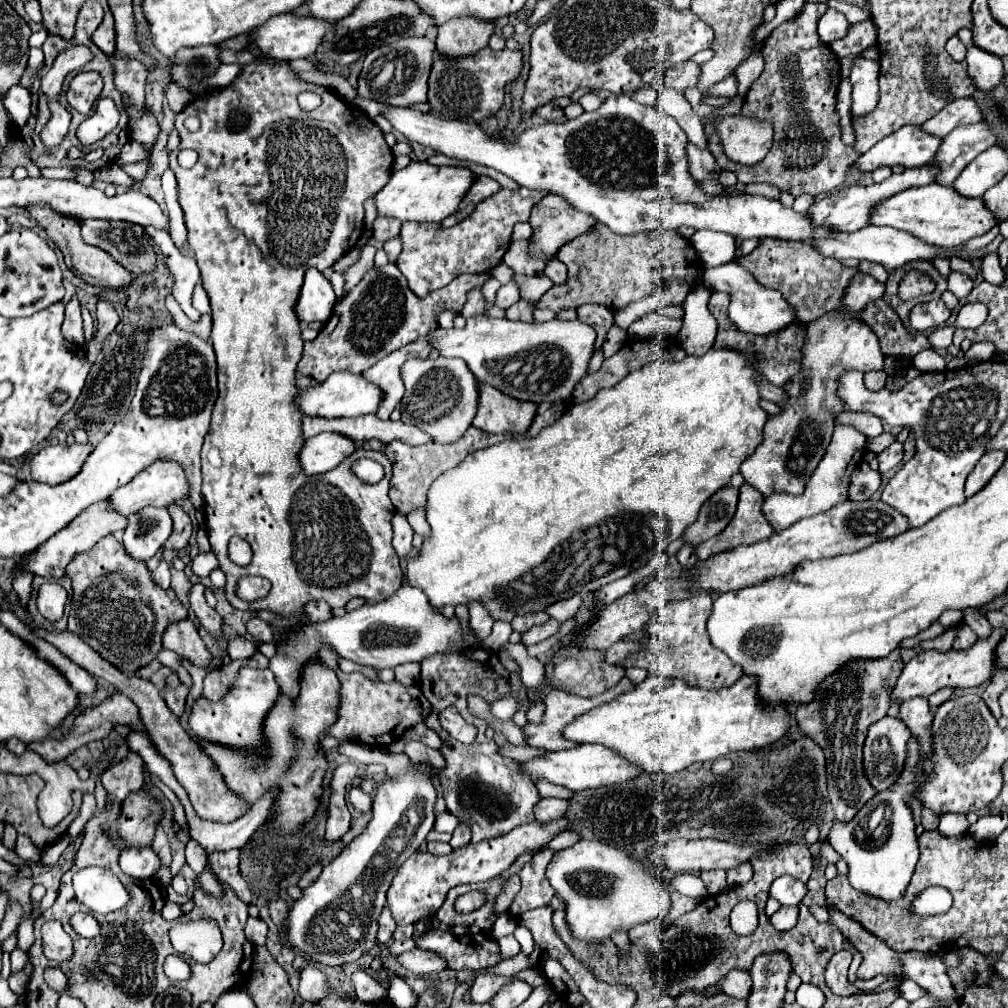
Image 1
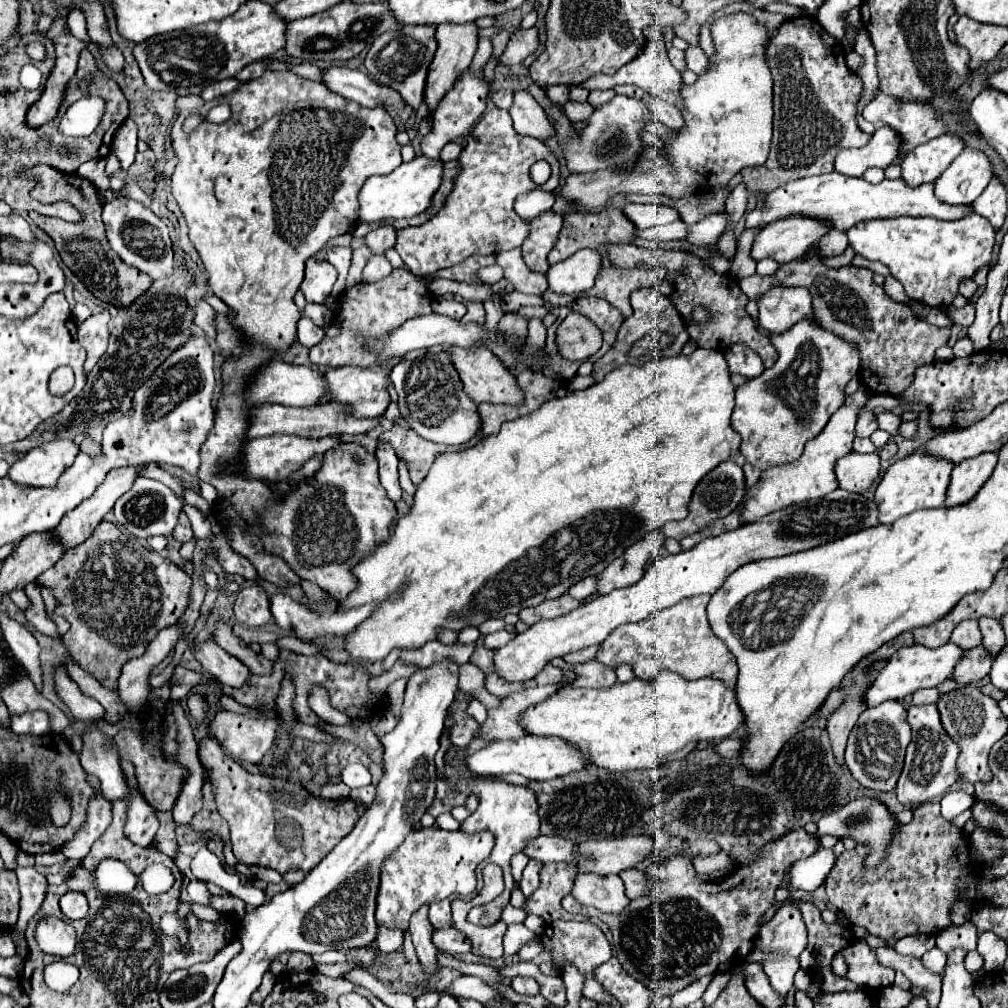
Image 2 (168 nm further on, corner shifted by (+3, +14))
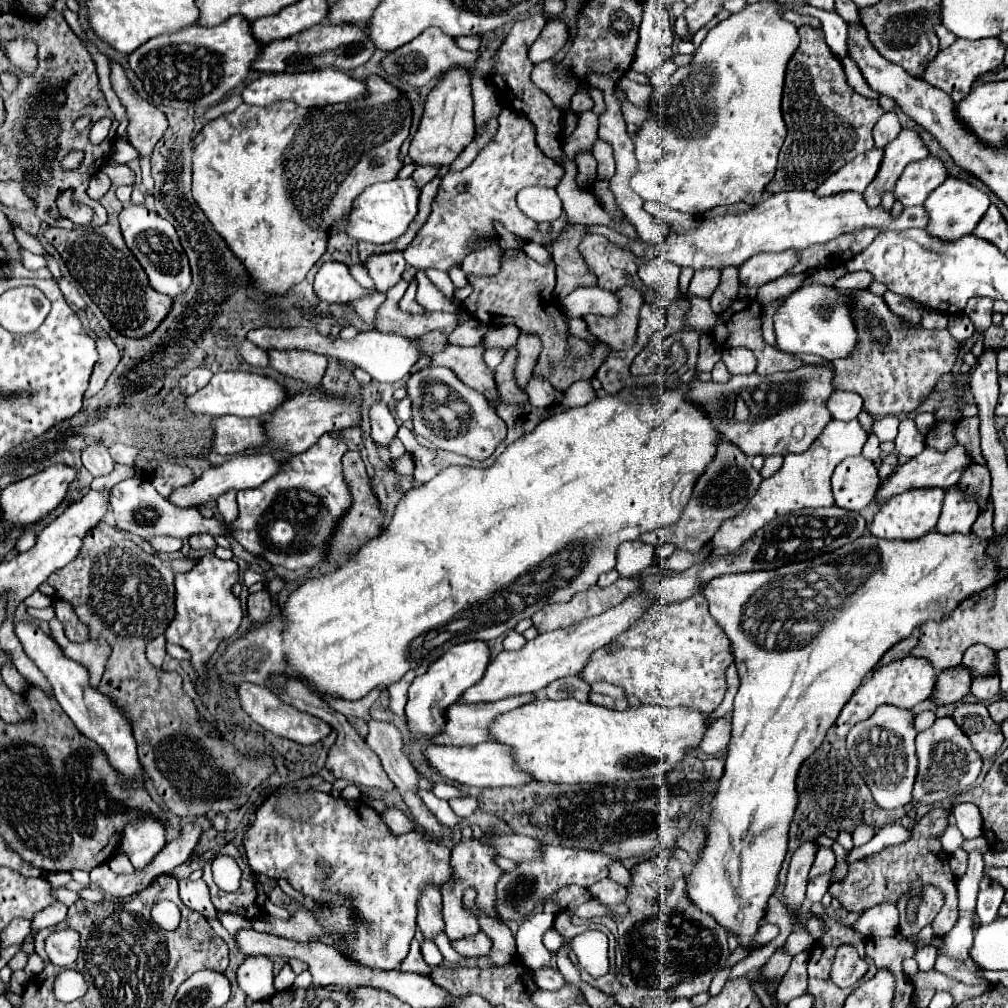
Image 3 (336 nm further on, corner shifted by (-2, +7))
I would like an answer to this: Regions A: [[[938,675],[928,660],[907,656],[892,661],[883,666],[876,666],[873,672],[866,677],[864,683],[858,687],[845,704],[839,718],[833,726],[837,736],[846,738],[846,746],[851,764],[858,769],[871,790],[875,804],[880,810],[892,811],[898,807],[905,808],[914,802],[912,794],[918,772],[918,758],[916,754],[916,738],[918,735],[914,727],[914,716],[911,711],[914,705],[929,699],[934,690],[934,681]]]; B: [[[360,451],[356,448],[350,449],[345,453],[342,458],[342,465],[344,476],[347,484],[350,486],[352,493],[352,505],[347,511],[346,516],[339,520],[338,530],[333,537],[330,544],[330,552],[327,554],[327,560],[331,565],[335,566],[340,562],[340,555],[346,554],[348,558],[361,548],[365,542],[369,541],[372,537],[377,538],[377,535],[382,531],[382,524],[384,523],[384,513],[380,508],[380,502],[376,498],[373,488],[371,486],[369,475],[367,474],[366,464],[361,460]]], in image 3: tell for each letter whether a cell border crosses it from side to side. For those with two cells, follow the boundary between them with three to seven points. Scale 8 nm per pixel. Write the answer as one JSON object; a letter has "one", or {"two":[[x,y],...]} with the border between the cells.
{"A":{"two":[[910,710],[891,704],[881,704],[867,718],[858,722],[845,735],[846,737]]},"B":"one"}

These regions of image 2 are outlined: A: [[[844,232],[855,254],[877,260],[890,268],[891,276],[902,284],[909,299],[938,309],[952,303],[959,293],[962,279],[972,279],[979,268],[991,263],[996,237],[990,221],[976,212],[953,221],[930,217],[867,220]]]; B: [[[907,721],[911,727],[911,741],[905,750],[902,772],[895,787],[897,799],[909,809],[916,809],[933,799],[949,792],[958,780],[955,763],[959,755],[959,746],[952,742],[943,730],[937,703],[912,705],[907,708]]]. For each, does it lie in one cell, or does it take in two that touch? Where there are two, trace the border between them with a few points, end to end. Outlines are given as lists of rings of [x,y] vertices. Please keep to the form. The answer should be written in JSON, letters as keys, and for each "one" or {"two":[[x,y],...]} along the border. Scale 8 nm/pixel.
{"A":"one","B":"one"}

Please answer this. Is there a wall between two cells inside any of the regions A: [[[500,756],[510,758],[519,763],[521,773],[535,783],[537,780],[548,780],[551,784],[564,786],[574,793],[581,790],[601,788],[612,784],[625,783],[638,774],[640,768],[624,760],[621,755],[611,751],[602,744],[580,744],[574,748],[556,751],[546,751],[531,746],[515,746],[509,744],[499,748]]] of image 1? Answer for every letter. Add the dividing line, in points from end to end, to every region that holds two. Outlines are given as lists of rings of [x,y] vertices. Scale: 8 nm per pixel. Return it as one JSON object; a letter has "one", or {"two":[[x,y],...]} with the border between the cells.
{"A":{"two":[[545,750],[540,755],[519,763]]}}

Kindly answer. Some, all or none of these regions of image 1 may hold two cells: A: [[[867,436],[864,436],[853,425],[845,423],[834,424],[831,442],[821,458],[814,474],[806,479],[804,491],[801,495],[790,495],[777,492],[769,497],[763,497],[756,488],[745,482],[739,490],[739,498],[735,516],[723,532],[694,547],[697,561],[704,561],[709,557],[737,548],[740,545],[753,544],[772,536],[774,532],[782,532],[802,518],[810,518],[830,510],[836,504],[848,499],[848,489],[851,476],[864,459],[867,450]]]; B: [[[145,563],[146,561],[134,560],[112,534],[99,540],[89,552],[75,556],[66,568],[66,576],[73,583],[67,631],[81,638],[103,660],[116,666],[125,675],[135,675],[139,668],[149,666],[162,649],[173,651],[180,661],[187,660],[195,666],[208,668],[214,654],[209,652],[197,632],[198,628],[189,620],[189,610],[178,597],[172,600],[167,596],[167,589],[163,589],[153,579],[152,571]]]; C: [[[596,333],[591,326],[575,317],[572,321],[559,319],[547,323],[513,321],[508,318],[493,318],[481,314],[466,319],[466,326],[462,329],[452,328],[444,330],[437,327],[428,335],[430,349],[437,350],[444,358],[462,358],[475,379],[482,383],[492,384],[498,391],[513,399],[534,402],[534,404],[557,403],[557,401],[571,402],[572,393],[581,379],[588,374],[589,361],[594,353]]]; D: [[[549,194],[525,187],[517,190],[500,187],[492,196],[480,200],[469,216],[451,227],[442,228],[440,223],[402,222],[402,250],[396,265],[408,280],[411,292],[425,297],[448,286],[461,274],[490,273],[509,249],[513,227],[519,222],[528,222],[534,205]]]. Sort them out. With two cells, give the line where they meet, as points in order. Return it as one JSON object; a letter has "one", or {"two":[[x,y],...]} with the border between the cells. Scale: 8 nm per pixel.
{"A":{"two":[[764,497],[760,510],[774,531]]},"B":{"two":[[188,619],[180,619],[167,625],[161,636],[162,648]]},"C":"one","D":"one"}

